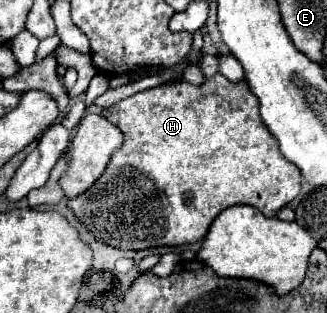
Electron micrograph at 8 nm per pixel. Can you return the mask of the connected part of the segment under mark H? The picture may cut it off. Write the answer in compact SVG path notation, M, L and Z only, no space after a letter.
M223 75L205 81L203 87L191 83L159 85L139 91L101 111L105 119L123 133L123 143L111 155L107 171L83 195L69 199L75 217L91 235L117 249L179 247L203 241L213 219L231 205L253 205L265 217L273 217L283 205L293 201L301 189L299 169L283 159L279 143L259 119L259 101L251 95L247 83L233 83Z

